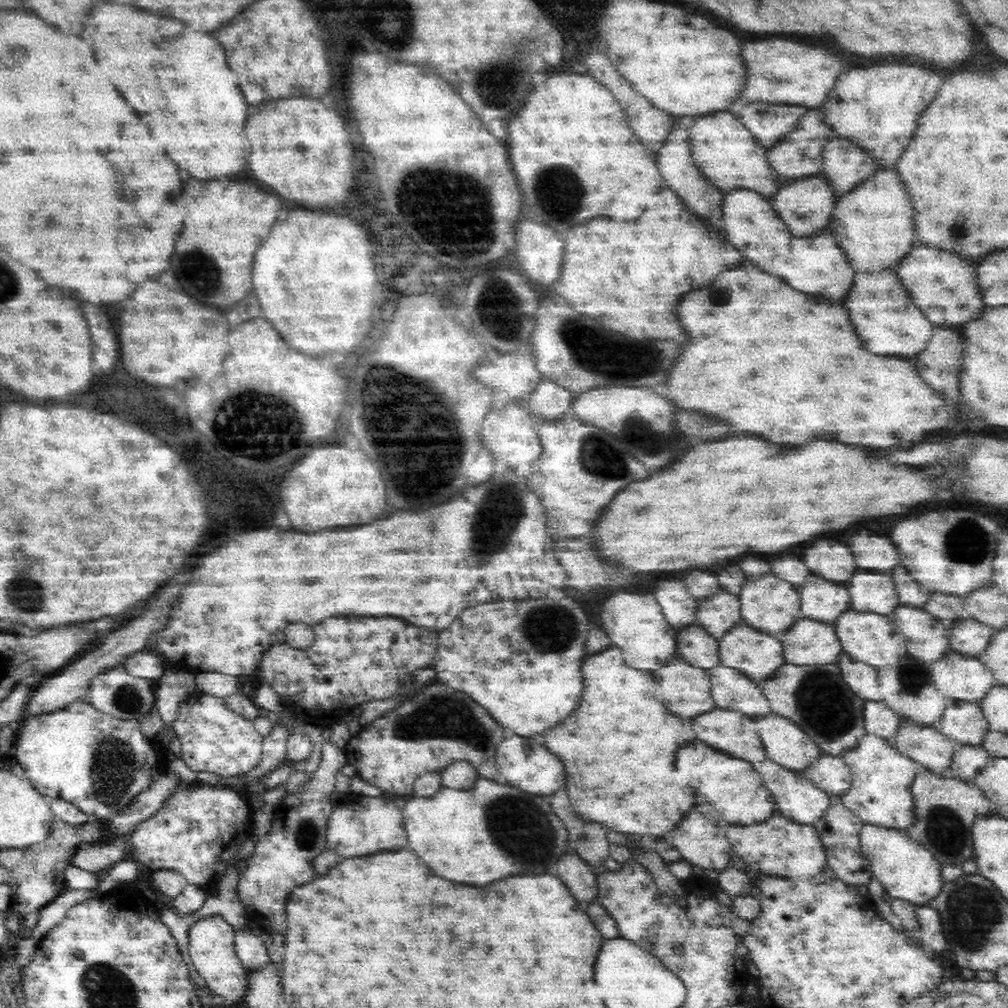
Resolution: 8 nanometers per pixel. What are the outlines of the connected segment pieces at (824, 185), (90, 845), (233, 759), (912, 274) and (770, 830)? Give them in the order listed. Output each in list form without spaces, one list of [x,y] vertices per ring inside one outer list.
[[[823,175],[800,177],[772,196],[774,206],[796,237],[817,237],[831,228],[839,199],[837,186]]]
[[[126,840],[116,841],[113,845],[100,847],[96,842],[82,841],[74,848],[71,861],[82,868],[92,871],[109,869],[114,862],[120,861],[123,853],[128,850]]]
[[[199,692],[192,693],[179,707],[172,729],[180,741],[181,759],[190,770],[235,777],[259,765],[263,736],[252,720],[229,710],[218,697]]]
[[[920,244],[902,259],[896,269],[899,269],[903,283],[912,289],[916,303],[934,324],[963,324],[980,317],[986,310],[979,281],[979,262],[978,256]]]
[[[779,813],[768,817],[765,821],[748,826],[729,824],[726,834],[732,843],[733,849],[743,858],[747,869],[752,873],[760,872],[784,878],[806,878],[806,876],[818,872],[824,865],[824,849],[813,825],[792,822],[789,818]]]

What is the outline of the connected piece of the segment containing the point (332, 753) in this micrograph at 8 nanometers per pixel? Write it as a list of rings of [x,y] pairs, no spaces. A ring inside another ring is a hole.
[[[324,740],[321,752],[321,763],[312,780],[276,806],[270,829],[255,844],[254,853],[246,859],[246,868],[239,874],[236,892],[240,905],[262,912],[266,924],[274,932],[284,932],[288,928],[287,904],[293,888],[314,878],[312,862],[324,851],[324,826],[328,812],[333,808],[333,801],[329,797],[334,792],[335,776],[347,765],[344,748]]]

